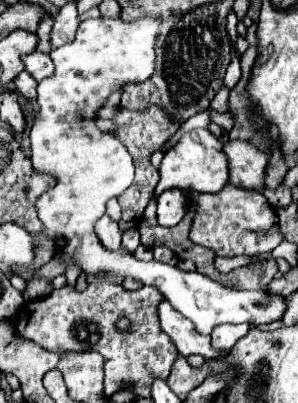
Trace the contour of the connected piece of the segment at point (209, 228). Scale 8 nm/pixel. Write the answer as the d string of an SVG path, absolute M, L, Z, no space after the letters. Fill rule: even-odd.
M226 184L218 194L190 194L188 202L196 208L190 240L214 250L216 256L256 256L272 252L280 242L280 232L272 230L278 222L274 208L260 190L246 190ZM272 236L272 238L270 238Z

